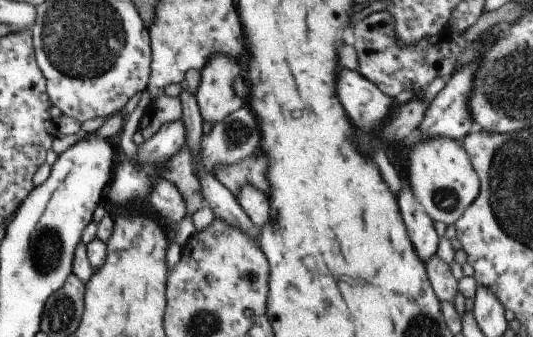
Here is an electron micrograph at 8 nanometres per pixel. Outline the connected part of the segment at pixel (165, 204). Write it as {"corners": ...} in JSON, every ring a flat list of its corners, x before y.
{"corners":[[158,178,152,183,152,191,148,195,149,205,154,213,170,223,178,223,186,217,186,207,180,193,172,183]]}

